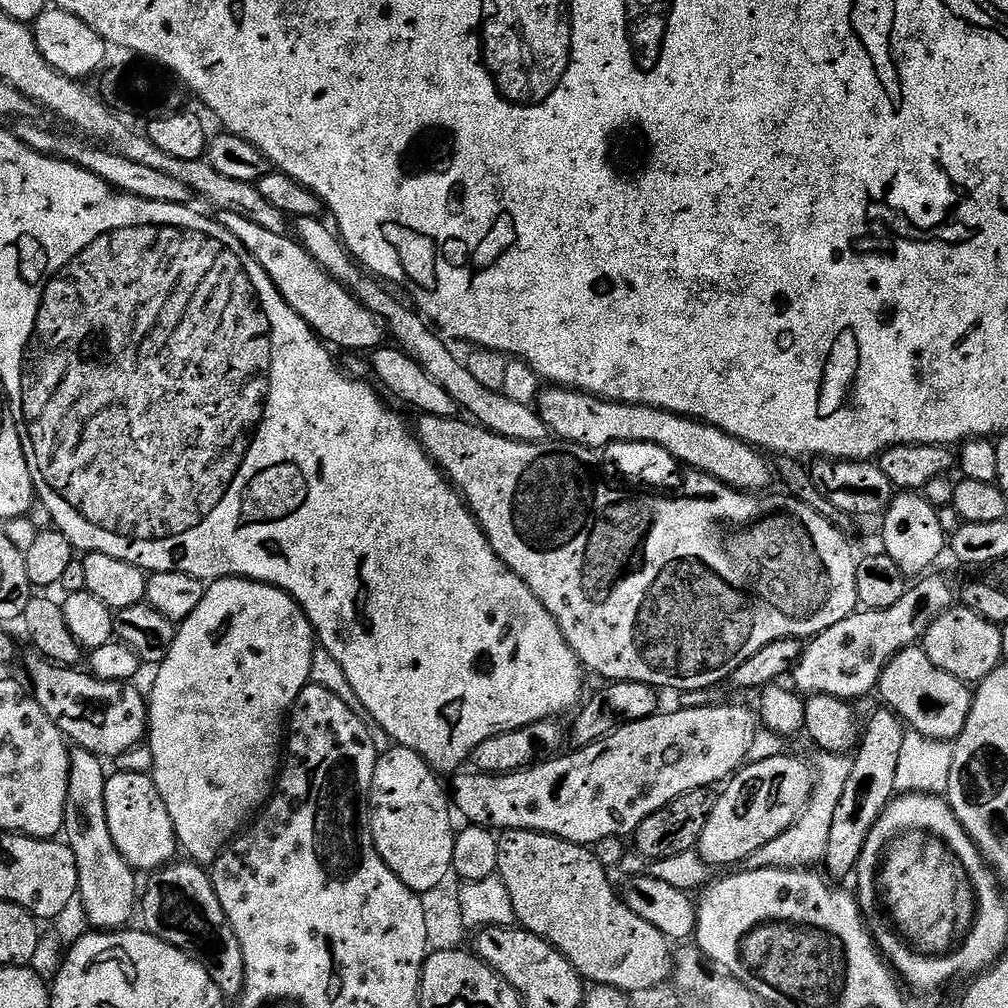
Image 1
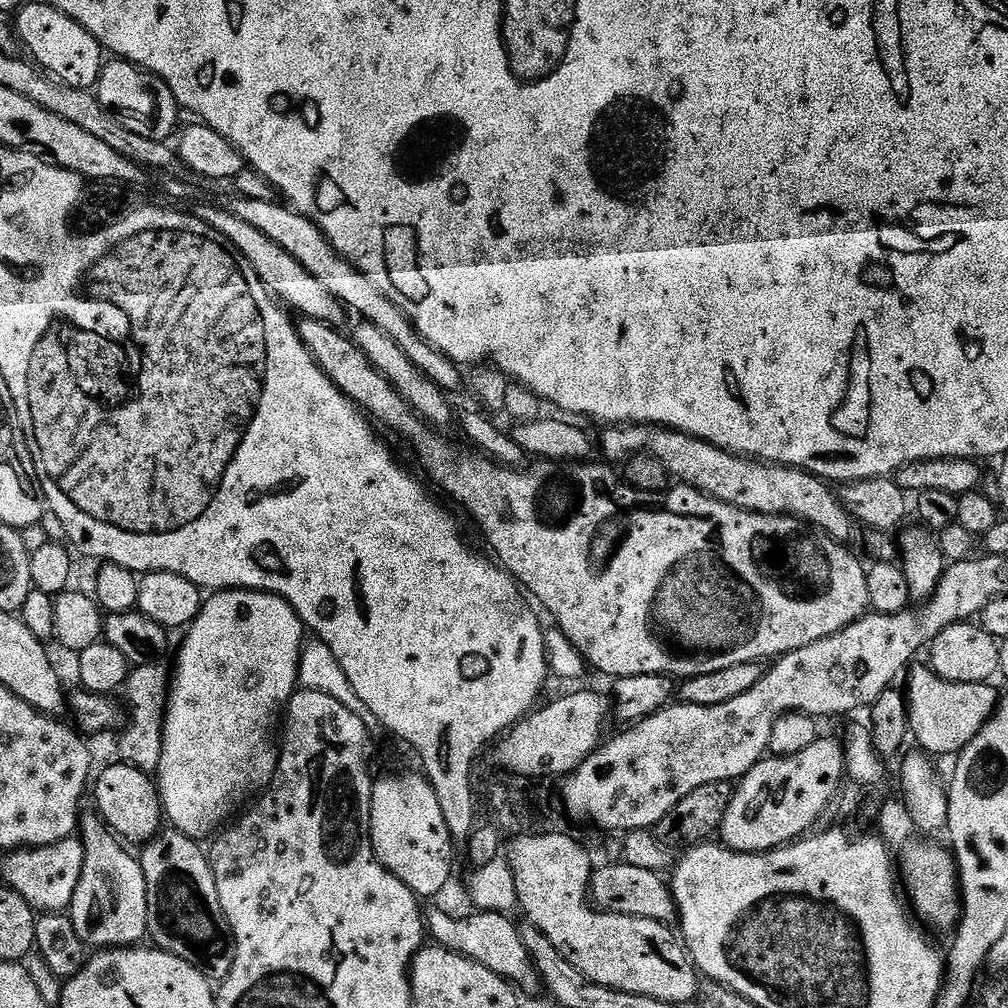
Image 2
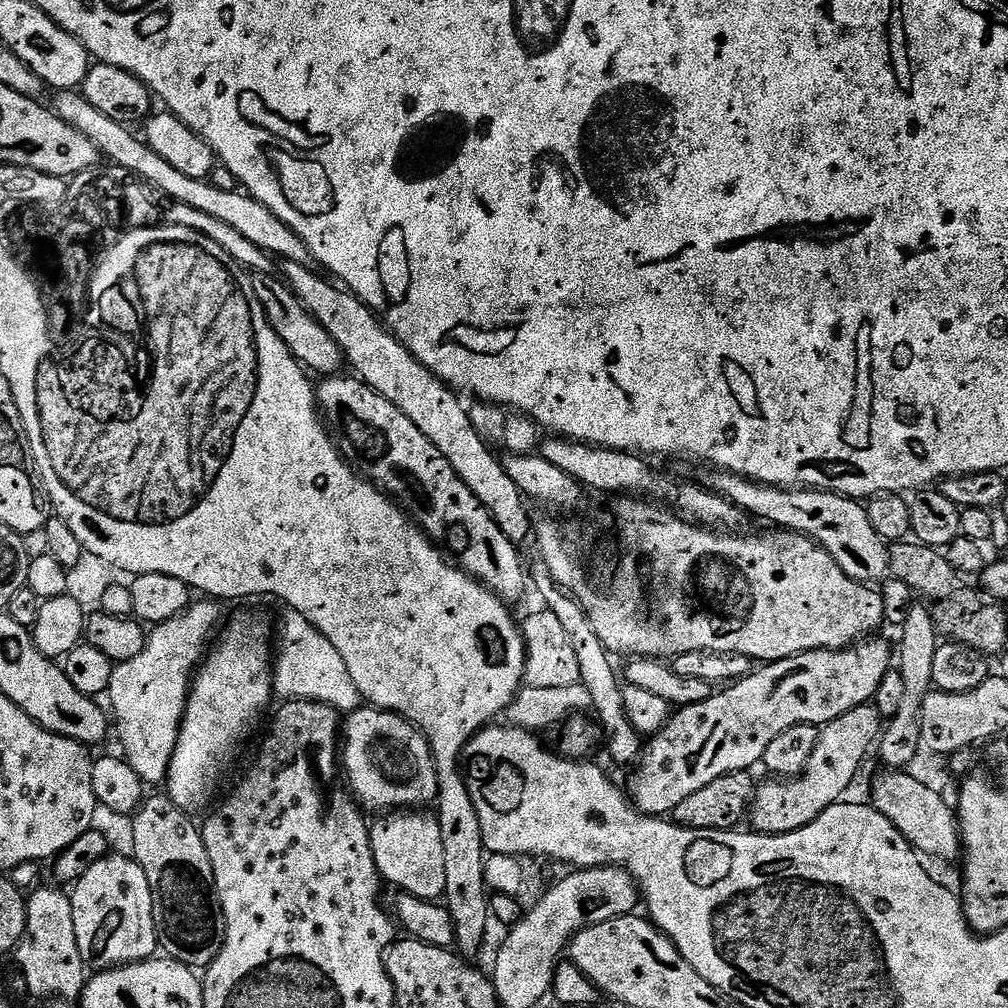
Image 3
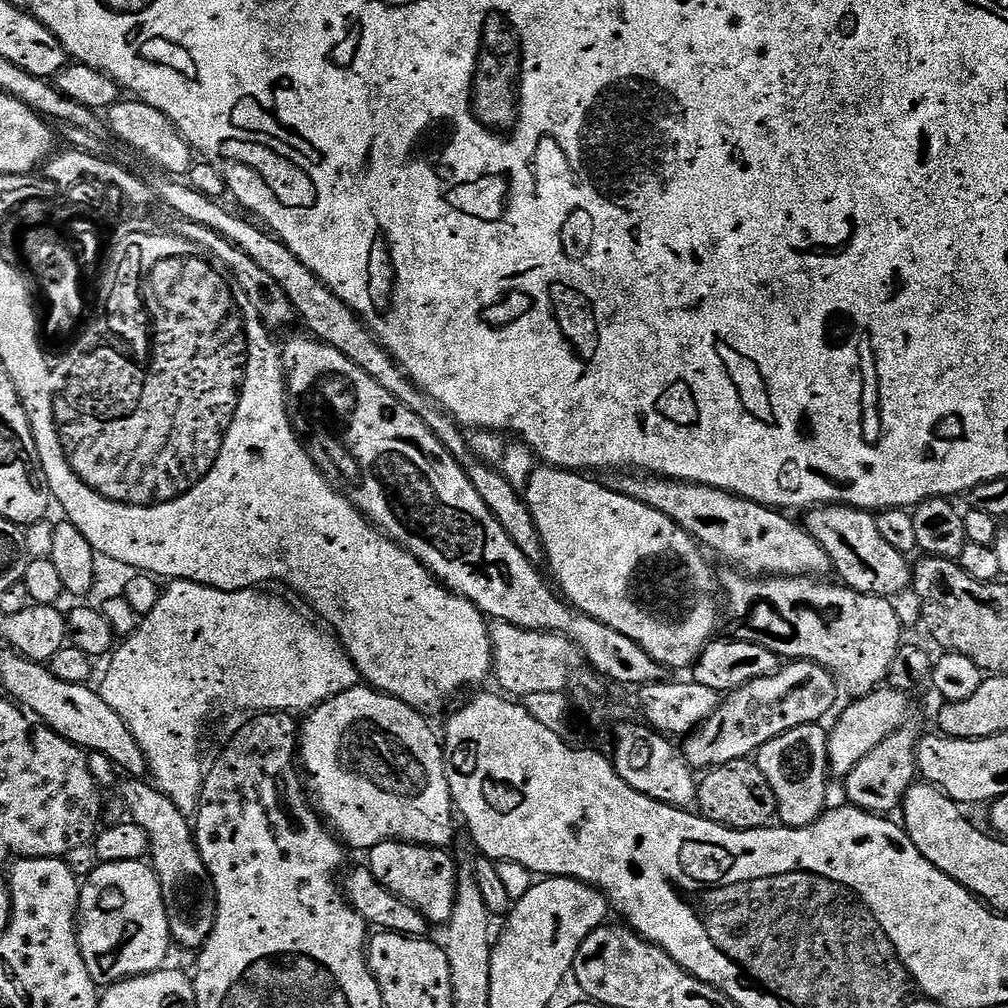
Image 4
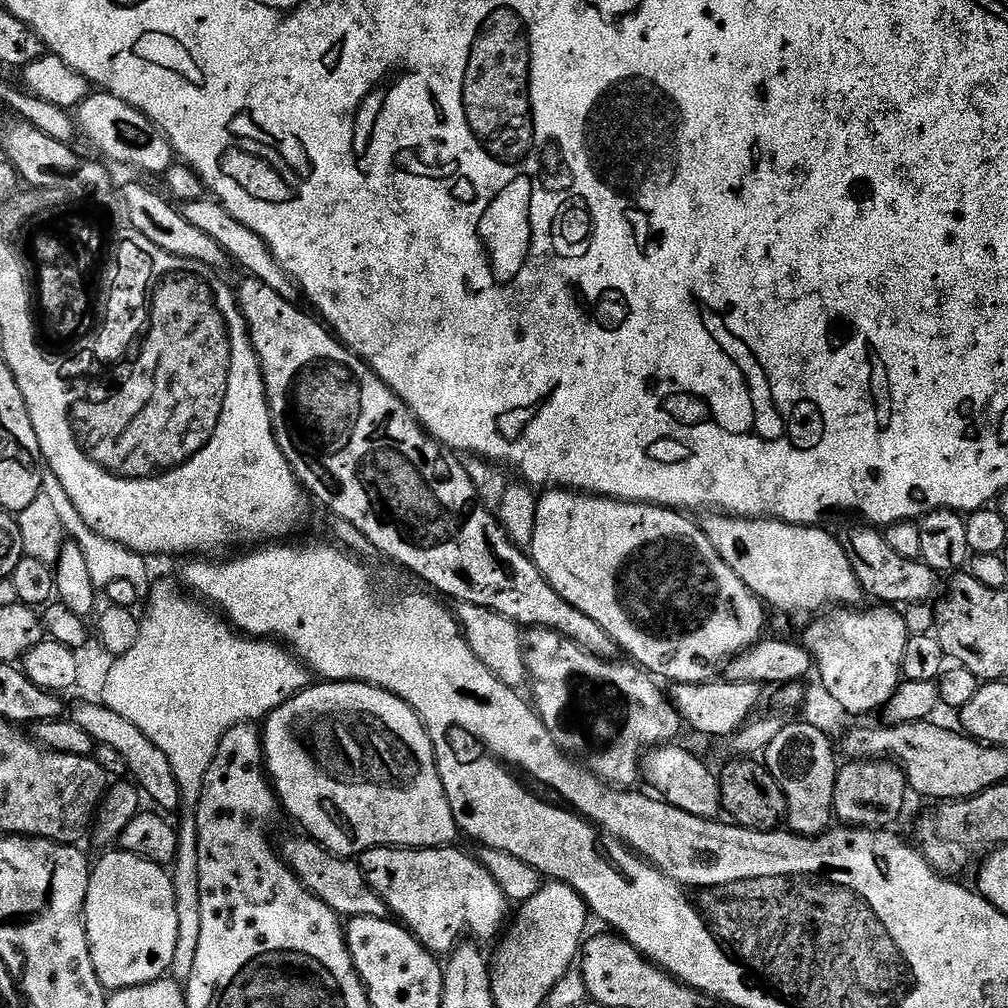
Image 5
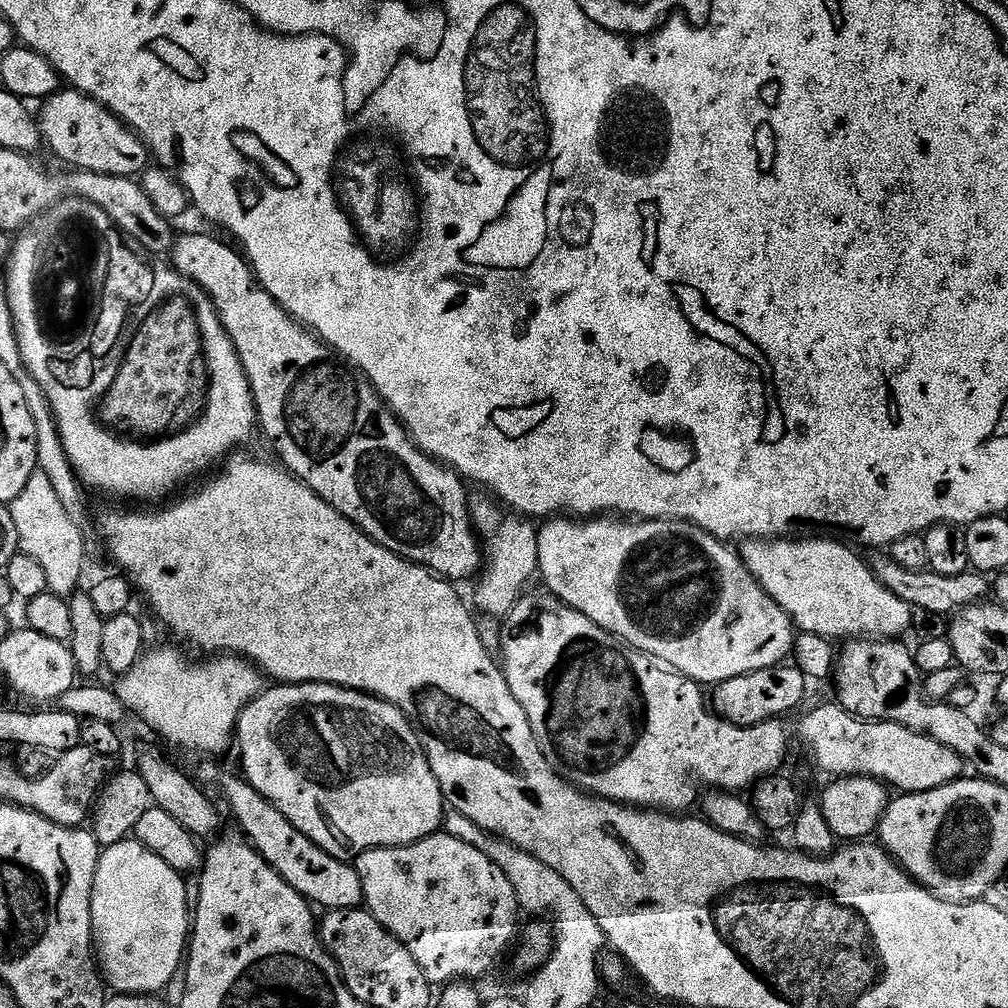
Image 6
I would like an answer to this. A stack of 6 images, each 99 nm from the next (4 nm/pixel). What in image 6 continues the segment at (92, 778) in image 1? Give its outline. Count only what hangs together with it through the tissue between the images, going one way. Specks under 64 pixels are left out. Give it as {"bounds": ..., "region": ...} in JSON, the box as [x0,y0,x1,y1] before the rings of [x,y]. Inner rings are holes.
{"bounds":[92,838,190,993],"region":[[[135,838],[105,847],[94,874],[92,942],[98,967],[113,993],[163,993],[170,978],[181,971],[190,944],[190,901],[185,877]]]}

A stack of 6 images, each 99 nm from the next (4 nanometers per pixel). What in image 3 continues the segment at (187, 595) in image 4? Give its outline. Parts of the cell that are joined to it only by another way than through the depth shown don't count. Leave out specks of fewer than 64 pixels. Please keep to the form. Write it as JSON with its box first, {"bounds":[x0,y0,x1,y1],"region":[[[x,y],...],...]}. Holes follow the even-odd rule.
{"bounds":[106,599,362,785],"region":[[[197,599],[189,604],[188,609],[182,614],[155,625],[147,633],[148,641],[146,646],[142,646],[142,654],[130,658],[130,662],[122,662],[113,667],[106,700],[112,703],[110,716],[114,721],[114,732],[115,735],[116,732],[120,735],[122,750],[120,752],[124,760],[128,762],[145,785],[163,785],[167,781],[170,758],[174,754],[174,746],[178,742],[178,734],[186,710],[188,690],[192,687],[193,679],[222,624],[219,607],[221,608],[221,605],[215,599]],[[288,610],[280,620],[280,628],[275,633],[274,671],[272,683],[277,697],[285,701],[313,700],[319,704],[329,704],[341,714],[356,711],[361,707],[362,697],[358,686],[354,686],[354,678],[350,678],[350,669],[334,645],[302,614]]]}

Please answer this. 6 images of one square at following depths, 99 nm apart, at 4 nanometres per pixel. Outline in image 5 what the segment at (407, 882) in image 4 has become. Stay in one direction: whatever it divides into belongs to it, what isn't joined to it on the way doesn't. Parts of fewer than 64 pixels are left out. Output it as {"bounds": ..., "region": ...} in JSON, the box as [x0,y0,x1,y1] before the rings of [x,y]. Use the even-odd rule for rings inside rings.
{"bounds":[358,846,510,954],"region":[[[389,846],[387,848],[371,848],[369,852],[362,852],[358,857],[360,869],[364,871],[373,890],[382,898],[382,902],[387,906],[389,913],[419,940],[421,946],[428,948],[434,954],[441,954],[440,952],[444,952],[443,954],[451,953],[452,949],[465,939],[464,932],[469,932],[472,935],[469,937],[475,938],[480,942],[490,939],[500,927],[499,932],[505,927],[504,915],[507,914],[508,908],[510,908],[510,901],[505,898],[504,892],[498,886],[498,882],[494,882],[494,878],[489,872],[483,866],[478,866],[473,857],[472,861],[466,853],[459,852],[458,849],[459,847],[456,846],[446,848],[393,848]]]}

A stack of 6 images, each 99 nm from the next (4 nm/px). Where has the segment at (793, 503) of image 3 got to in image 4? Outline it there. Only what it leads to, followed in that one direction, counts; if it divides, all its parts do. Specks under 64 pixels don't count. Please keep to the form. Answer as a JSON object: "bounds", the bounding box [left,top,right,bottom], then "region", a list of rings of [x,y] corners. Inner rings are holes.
{"bounds":[802,504,913,596],"region":[[[839,504],[807,509],[802,527],[820,543],[832,562],[837,576],[855,592],[871,596],[897,596],[902,590],[913,587],[913,565],[903,552],[894,550],[878,531],[876,517],[862,508],[845,508]]]}

